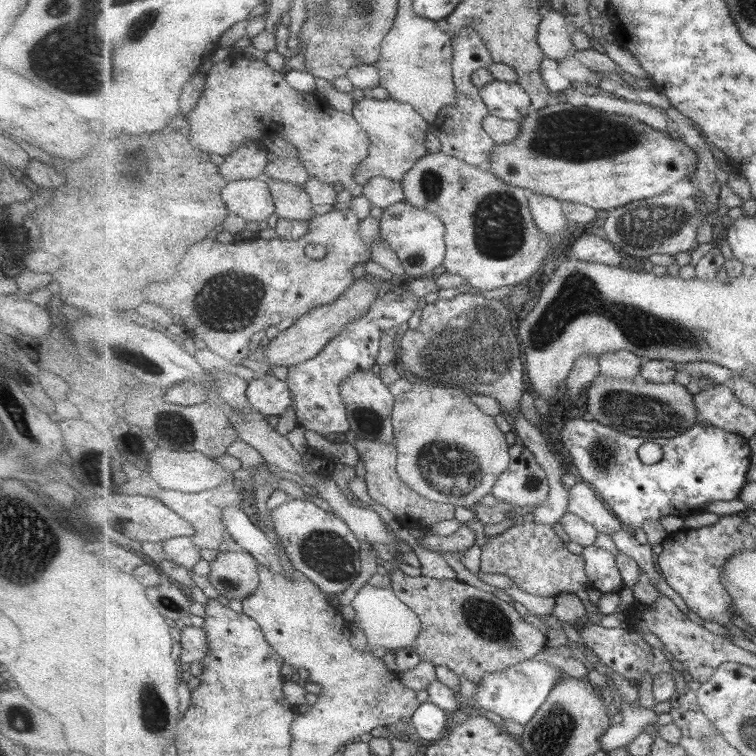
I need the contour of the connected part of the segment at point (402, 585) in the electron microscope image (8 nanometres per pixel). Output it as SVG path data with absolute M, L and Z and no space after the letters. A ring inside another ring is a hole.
M400 569L393 570L390 576L393 592L419 615L423 624L413 646L422 661L448 667L479 684L485 675L531 660L548 647L545 630L529 624L511 603L491 592L458 580L437 580L422 574L408 576Z

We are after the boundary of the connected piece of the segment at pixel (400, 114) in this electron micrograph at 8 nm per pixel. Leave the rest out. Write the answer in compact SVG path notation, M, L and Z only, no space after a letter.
M364 96L356 101L352 115L361 122L361 126L372 138L369 160L363 164L367 170L365 178L371 180L376 176L384 176L395 182L402 182L405 174L417 164L417 161L428 155L425 140L427 131L430 130L430 123L415 110L413 105L393 99L375 100Z

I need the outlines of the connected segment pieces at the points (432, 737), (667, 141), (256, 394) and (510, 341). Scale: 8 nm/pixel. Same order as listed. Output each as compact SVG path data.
M430 700L420 703L420 707L413 714L412 724L414 736L419 736L430 743L449 736L450 729L447 729L445 710Z
M560 102L545 108L532 109L521 120L521 134L513 142L493 148L488 170L506 184L525 188L529 193L553 196L560 201L569 200L608 211L636 200L664 195L673 184L681 180L693 181L693 174L697 170L697 151L683 140L677 141L669 133L660 132L641 122L638 117L604 113L587 104L572 106Z
M269 374L263 378L249 375L247 397L252 408L264 416L285 414L287 409L294 407L294 396L287 382Z
M459 293L451 299L438 298L434 303L426 304L420 315L417 328L404 329L395 357L403 363L403 368L411 374L421 377L423 383L461 388L470 395L489 396L503 407L505 415L516 418L516 410L521 410L521 398L525 392L525 370L521 357L524 356L522 341L518 332L517 315L503 299L485 298L479 294Z

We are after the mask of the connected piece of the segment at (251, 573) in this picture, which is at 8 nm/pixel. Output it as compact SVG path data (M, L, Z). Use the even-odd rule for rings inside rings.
M221 551L211 562L209 580L227 599L239 601L251 596L259 588L259 565L250 553Z

